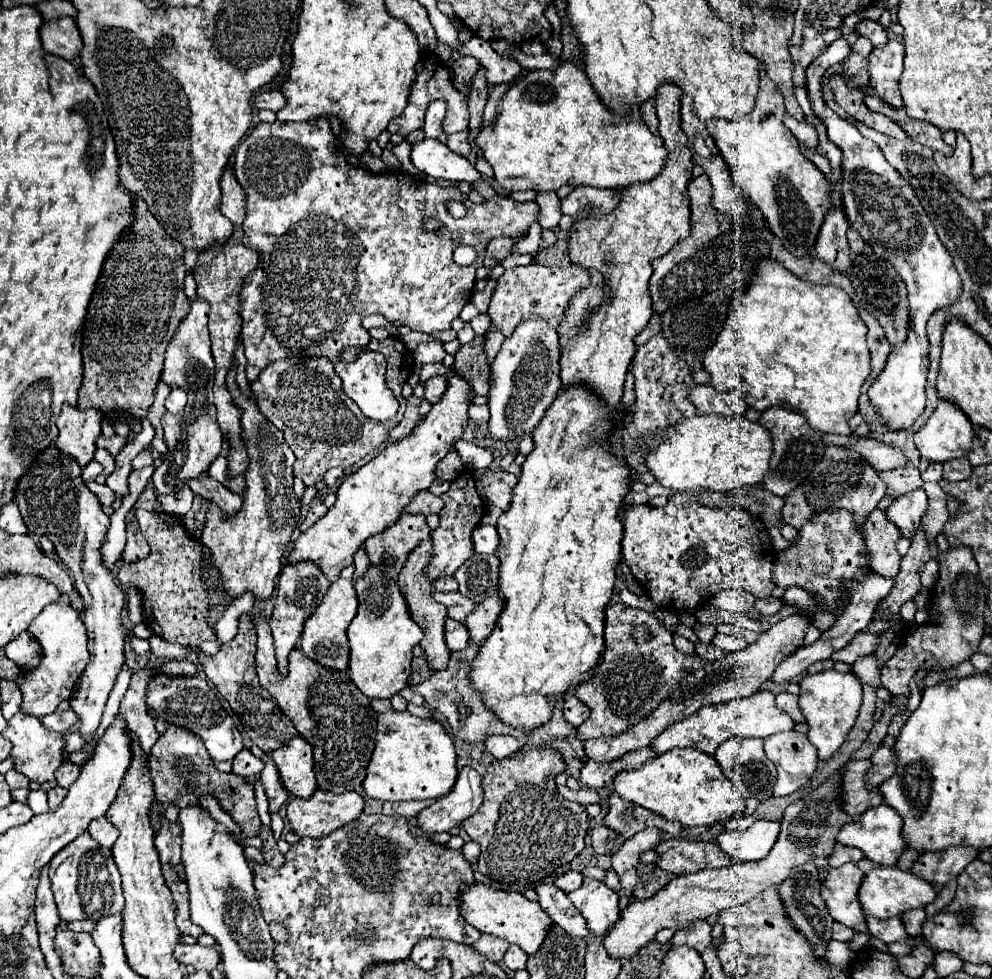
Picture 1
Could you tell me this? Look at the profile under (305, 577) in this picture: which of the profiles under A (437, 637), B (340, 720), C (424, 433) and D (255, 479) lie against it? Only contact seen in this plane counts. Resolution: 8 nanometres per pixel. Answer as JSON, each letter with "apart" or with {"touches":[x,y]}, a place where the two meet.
{"A":"apart","B":{"touches":[275,652]},"C":{"touches":[316,564]},"D":{"touches":[277,576]}}

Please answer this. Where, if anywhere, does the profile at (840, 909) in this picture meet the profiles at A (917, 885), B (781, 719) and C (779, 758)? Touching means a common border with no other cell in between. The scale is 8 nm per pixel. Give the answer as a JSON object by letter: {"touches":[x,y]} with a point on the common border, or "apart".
{"A":{"touches":[858,897]},"B":"apart","C":"apart"}

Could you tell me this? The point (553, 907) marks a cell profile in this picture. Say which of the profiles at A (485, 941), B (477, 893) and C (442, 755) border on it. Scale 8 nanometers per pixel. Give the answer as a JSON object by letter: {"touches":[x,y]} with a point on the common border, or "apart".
{"A":"apart","B":{"touches":[545,912]},"C":"apart"}

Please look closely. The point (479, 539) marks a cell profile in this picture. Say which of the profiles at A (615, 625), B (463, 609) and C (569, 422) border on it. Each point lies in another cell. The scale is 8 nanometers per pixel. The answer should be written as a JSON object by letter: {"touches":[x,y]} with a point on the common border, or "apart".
{"A":"apart","B":"apart","C":{"touches":[498,538]}}

